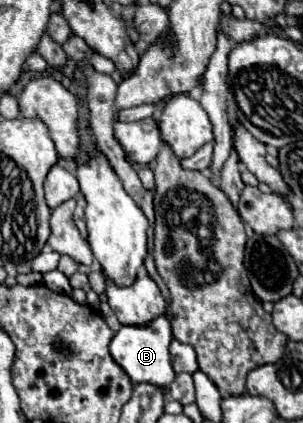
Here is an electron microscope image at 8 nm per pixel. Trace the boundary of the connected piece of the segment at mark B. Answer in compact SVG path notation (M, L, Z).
M158 315L146 325L122 325L114 339L110 341L110 353L114 361L128 373L132 383L154 383L168 391L168 385L176 377L168 351L170 341L172 341L170 321L166 315Z

